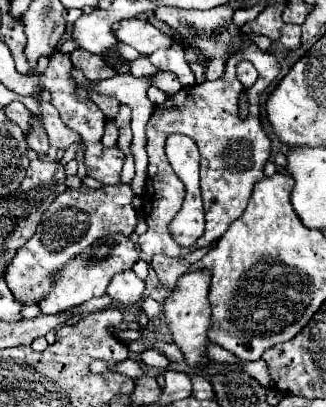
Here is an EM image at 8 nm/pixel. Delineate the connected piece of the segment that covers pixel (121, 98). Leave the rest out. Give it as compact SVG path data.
M117 75L111 79L103 79L103 81L87 81L85 85L77 85L77 97L79 99L89 99L89 93L95 91L99 95L109 95L115 97L119 103L125 103L131 107L133 111L133 119L131 119L131 129L133 129L133 157L135 157L135 165L147 165L147 153L145 153L145 125L149 121L149 115L153 113L151 101L147 99L147 89L151 87L151 83L141 77L133 77L133 75Z

